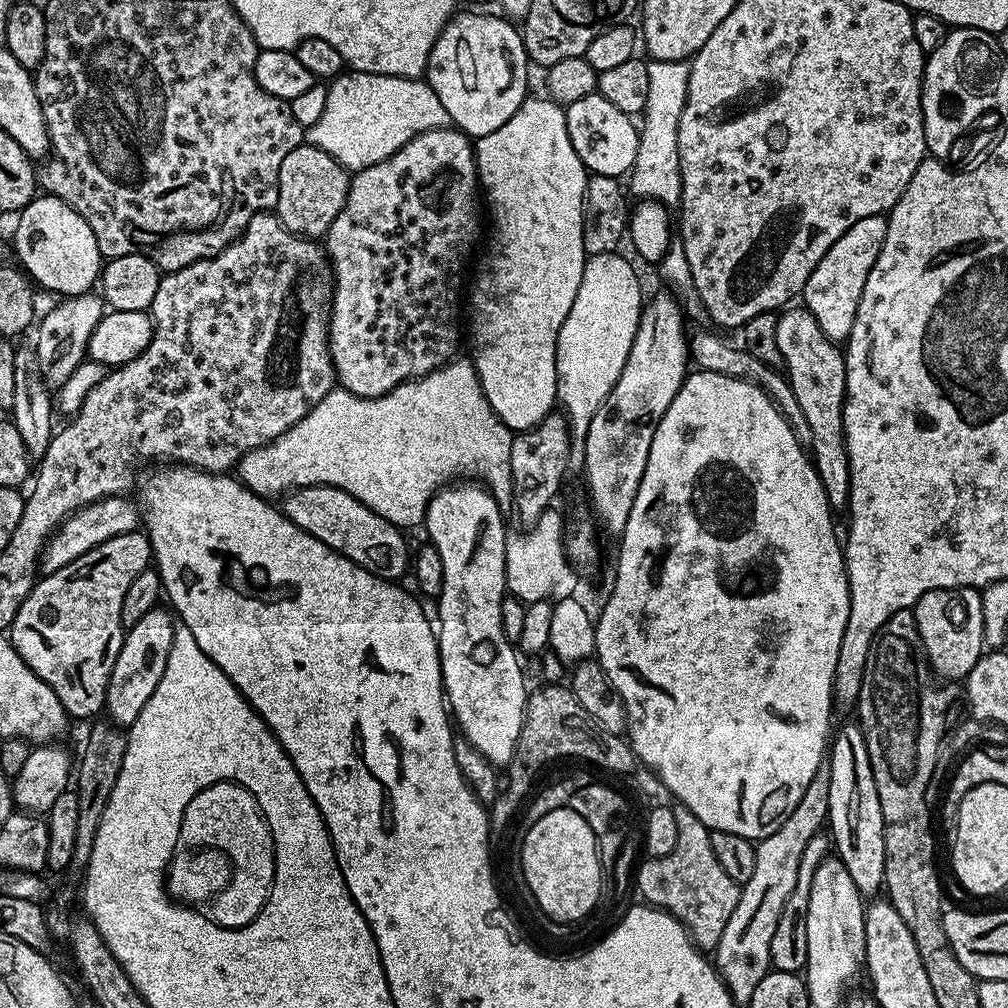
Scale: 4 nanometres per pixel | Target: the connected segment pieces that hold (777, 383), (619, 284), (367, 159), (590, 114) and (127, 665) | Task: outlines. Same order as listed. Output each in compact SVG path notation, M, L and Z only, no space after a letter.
M712 332L691 333L690 360L701 372L727 374L739 380L749 380L751 384L757 384L776 403L778 410L794 430L798 442L805 446L811 445L812 435L810 434L810 426L806 423L806 414L802 414L802 406L798 406L798 398L794 398L792 384L783 371L774 369L766 362L754 358L754 354L750 354L748 349L743 346L735 348L734 345L727 344L722 337L715 336Z
M614 251L585 259L582 282L578 286L574 306L570 306L570 314L566 314L566 322L562 322L560 327L556 343L556 394L562 398L563 411L572 422L587 422L594 418L594 414L598 414L610 390L614 390L622 374L622 366L626 366L626 358L630 358L630 346L634 346L634 338L638 334L642 311L640 280L636 277L635 266L620 255L619 251Z
M345 71L327 85L328 93L324 96L324 105L320 108L320 117L306 128L306 140L318 150L326 150L349 173L355 174L366 166L374 166L390 154L402 150L406 142L426 130L438 130L449 127L446 106L438 102L438 94L423 79L407 80L401 76L386 74L366 74L365 72Z
M599 94L586 98L578 98L578 102L567 105L566 128L570 134L570 142L582 158L584 167L589 173L597 176L615 176L624 178L631 173L636 155L640 134L633 117L626 115L614 102L606 102Z
M157 606L125 631L124 645L122 650L118 650L118 658L114 658L114 670L110 670L110 682L104 695L103 711L108 712L107 719L111 723L131 726L138 714L142 714L142 706L150 702L150 694L154 694L158 682L162 682L162 670L166 670L166 658L170 658L176 630L173 613L167 607Z

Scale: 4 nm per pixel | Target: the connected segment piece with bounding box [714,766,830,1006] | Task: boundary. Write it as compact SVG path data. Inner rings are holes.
M821 766L810 786L806 786L806 794L798 798L798 806L794 806L778 830L756 844L754 874L750 874L750 882L742 885L738 906L734 906L734 914L730 914L730 922L726 922L726 930L722 930L722 938L714 950L714 967L737 1006L748 1005L750 998L754 998L754 986L758 986L758 982L762 982L772 968L770 938L774 938L782 906L786 906L786 898L790 898L794 882L798 882L798 862L802 858L802 850L806 850L810 838L825 827L829 794L830 774L827 767Z

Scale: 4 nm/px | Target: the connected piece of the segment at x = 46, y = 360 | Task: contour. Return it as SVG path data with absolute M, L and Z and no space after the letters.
M96 294L70 296L56 303L60 304L54 305L45 316L43 313L34 328L34 349L38 366L41 368L42 378L49 386L64 384L86 360L90 334L94 334L94 326L98 326L98 322L106 314L106 305Z

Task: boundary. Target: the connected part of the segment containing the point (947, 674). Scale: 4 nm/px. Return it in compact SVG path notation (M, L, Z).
M974 588L930 590L914 605L914 615L928 665L937 677L944 682L960 682L968 677L974 662L986 651L980 592Z

